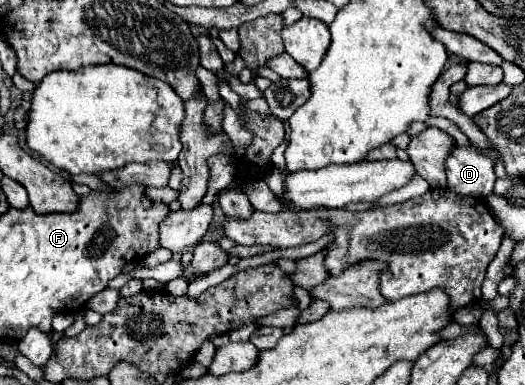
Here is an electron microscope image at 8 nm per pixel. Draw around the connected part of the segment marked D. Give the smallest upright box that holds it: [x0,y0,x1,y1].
[446,147,494,197]

